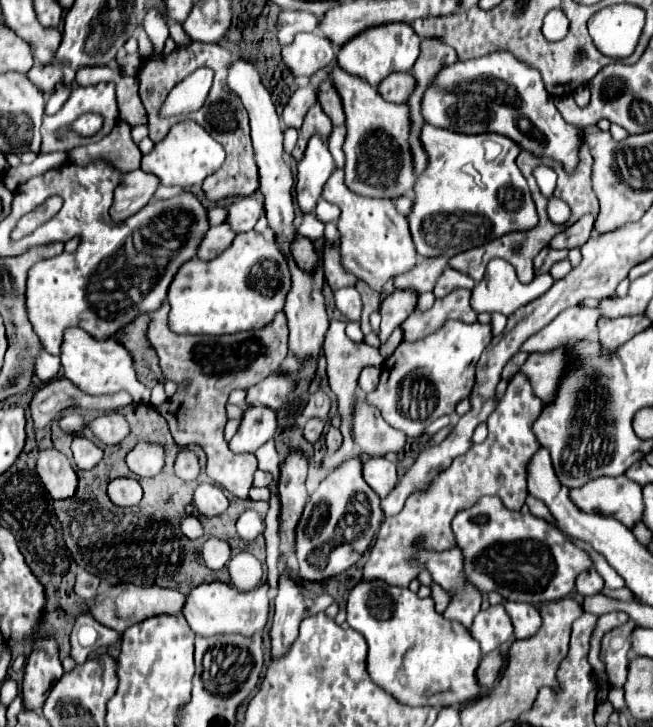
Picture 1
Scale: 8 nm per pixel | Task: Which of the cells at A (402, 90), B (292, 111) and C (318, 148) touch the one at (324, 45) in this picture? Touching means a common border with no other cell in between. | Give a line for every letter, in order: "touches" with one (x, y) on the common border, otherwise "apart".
A: apart
B: touches (313, 75)
C: apart

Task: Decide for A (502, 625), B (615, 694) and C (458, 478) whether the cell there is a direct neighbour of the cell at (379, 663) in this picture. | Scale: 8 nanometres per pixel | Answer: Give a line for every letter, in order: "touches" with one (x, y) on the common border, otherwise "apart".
A: touches (476, 642)
B: apart
C: touches (384, 581)

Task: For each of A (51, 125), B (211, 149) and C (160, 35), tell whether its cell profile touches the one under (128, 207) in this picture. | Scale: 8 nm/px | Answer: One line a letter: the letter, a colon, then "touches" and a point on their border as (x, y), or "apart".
A: apart
B: touches (151, 173)
C: apart

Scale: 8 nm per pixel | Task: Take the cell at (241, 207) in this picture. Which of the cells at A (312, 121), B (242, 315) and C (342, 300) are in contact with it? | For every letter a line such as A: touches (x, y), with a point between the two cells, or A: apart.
A: apart
B: touches (244, 231)
C: apart

